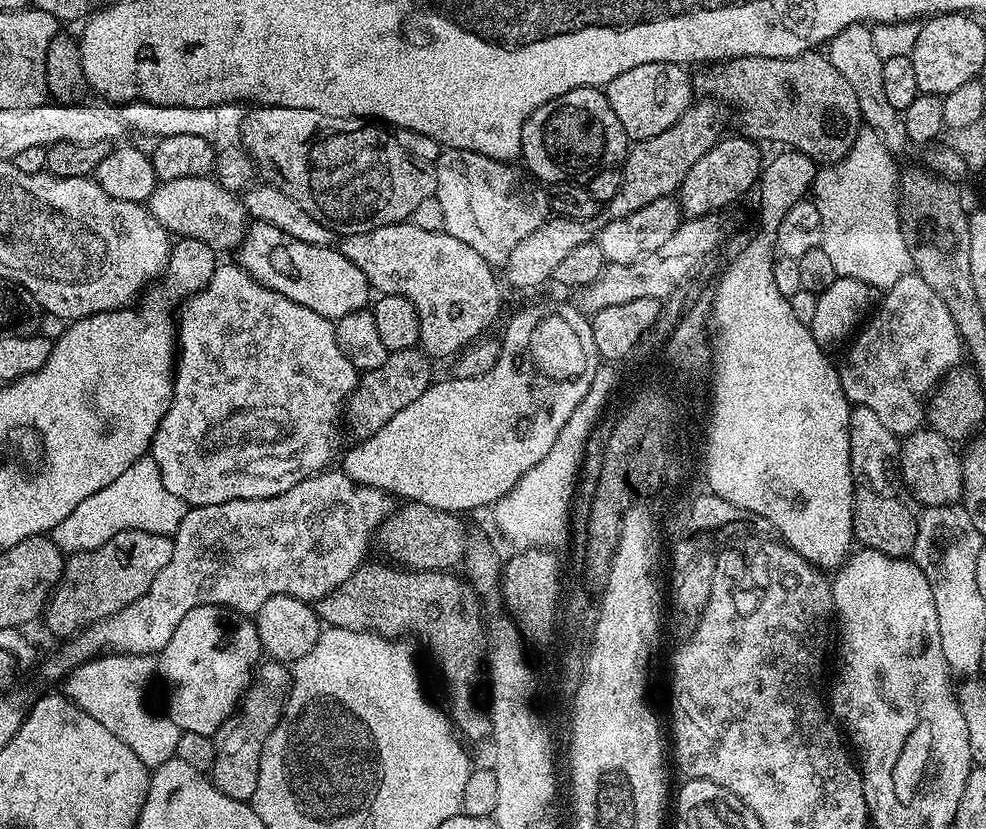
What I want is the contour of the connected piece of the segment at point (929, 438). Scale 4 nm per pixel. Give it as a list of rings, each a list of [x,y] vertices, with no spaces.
[[[922,426],[916,432],[900,440],[900,455],[898,457],[898,476],[904,479],[906,487],[912,491],[914,499],[920,506],[946,506],[960,504],[964,495],[962,486],[962,470],[960,466],[961,453],[954,449],[953,441],[947,440],[932,428]]]

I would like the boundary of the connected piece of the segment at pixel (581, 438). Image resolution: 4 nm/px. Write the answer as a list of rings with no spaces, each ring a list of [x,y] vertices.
[[[602,366],[594,374],[594,382],[590,382],[590,390],[586,390],[586,398],[578,402],[574,414],[558,434],[554,446],[550,446],[550,454],[542,458],[536,466],[526,470],[522,478],[494,505],[496,524],[500,532],[516,544],[517,549],[547,548],[559,549],[559,544],[568,540],[568,507],[572,504],[572,491],[576,488],[576,475],[580,472],[580,463],[584,460],[584,451],[587,450],[587,440],[592,436],[592,427],[616,384],[616,376],[611,367]]]

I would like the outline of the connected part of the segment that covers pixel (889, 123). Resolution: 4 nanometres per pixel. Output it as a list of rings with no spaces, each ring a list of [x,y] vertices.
[[[851,24],[829,41],[826,54],[834,68],[842,74],[842,78],[853,87],[854,94],[858,97],[861,119],[865,125],[879,134],[883,144],[891,150],[893,155],[901,155],[900,152],[904,151],[906,146],[909,147],[910,141],[901,113],[894,110],[894,106],[887,101],[886,94],[883,94],[884,60],[874,48],[871,29],[865,24]]]

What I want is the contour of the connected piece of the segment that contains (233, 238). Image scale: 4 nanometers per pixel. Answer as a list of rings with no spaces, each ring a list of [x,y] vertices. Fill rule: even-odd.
[[[211,175],[157,183],[146,207],[148,215],[153,216],[173,237],[206,242],[206,246],[213,248],[217,254],[231,253],[239,248],[250,223],[243,199],[237,193],[227,192]]]

